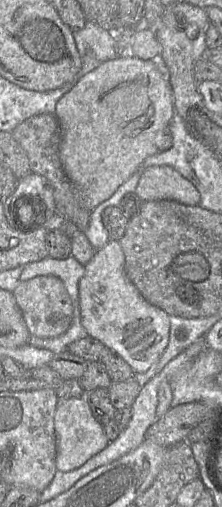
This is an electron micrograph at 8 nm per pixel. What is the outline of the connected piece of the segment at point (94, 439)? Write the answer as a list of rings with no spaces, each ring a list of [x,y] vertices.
[[[85,396],[58,400],[54,414],[54,431],[56,437],[55,465],[57,471],[61,472],[79,468],[109,444],[103,426],[93,417]]]

